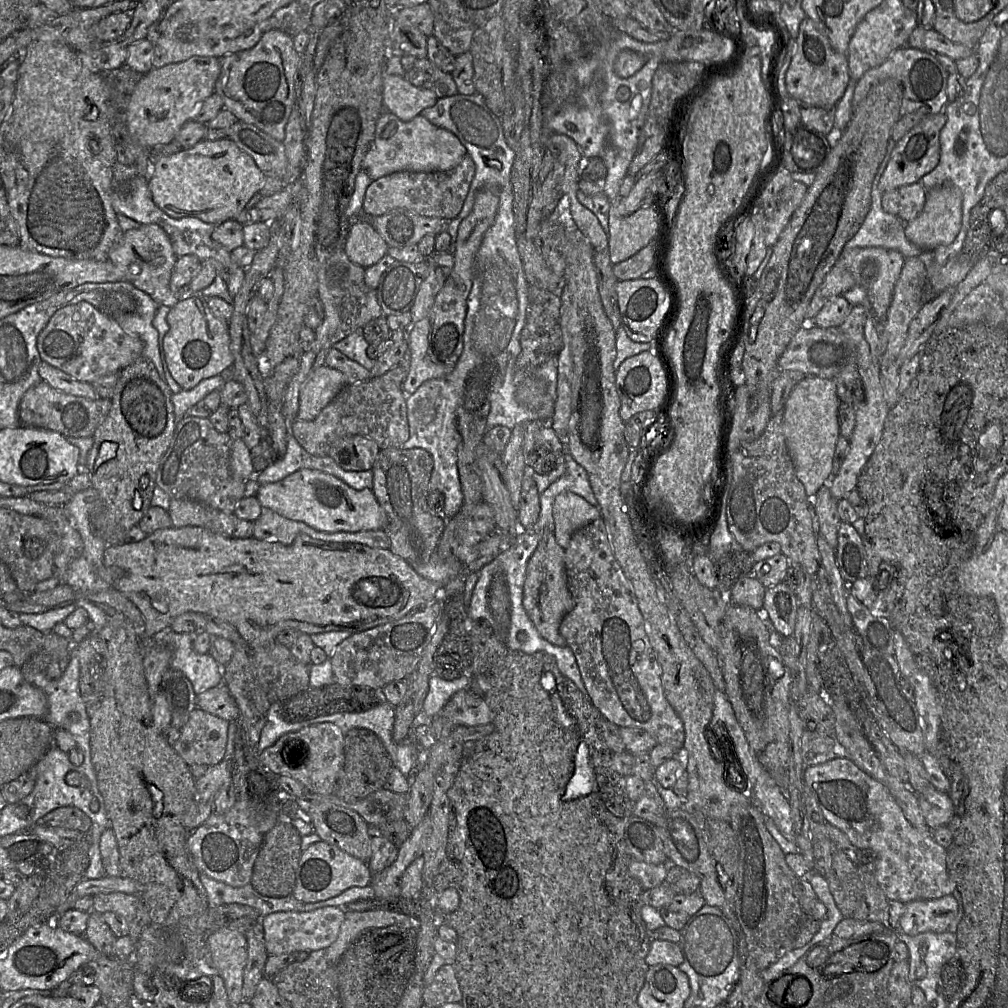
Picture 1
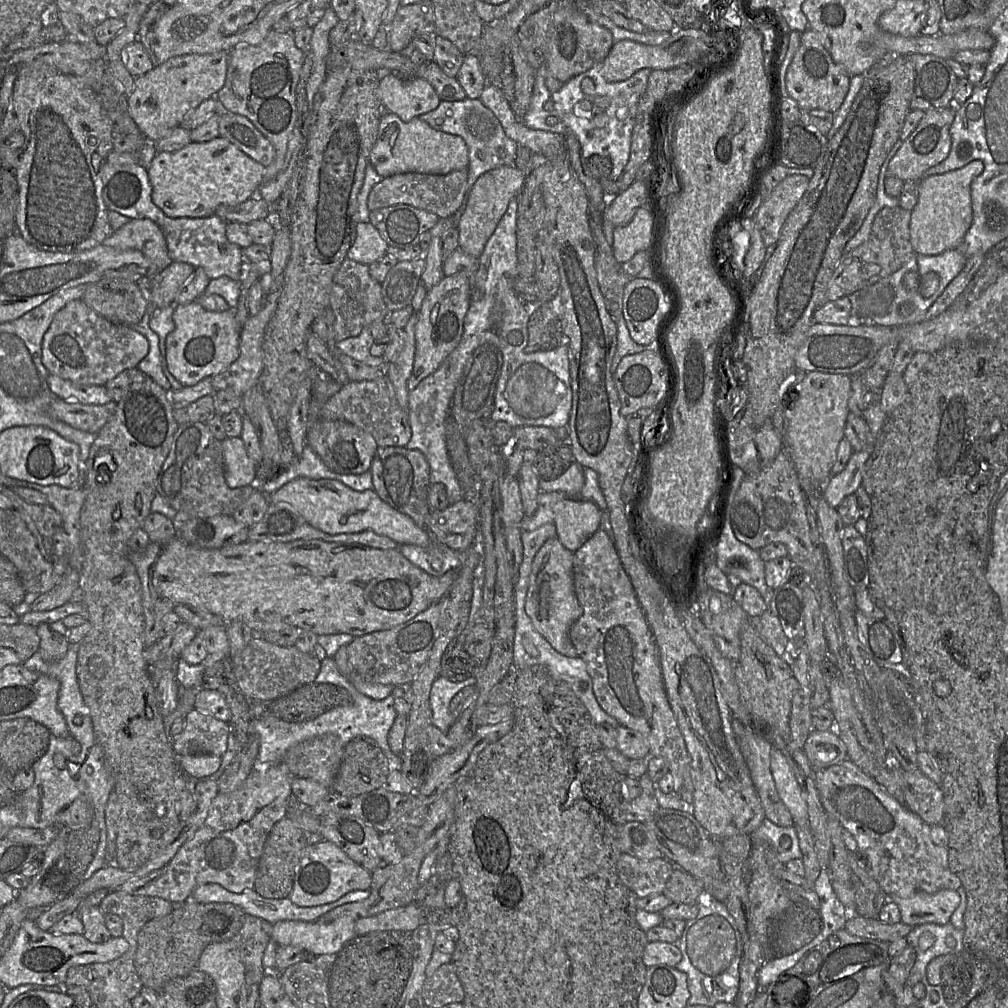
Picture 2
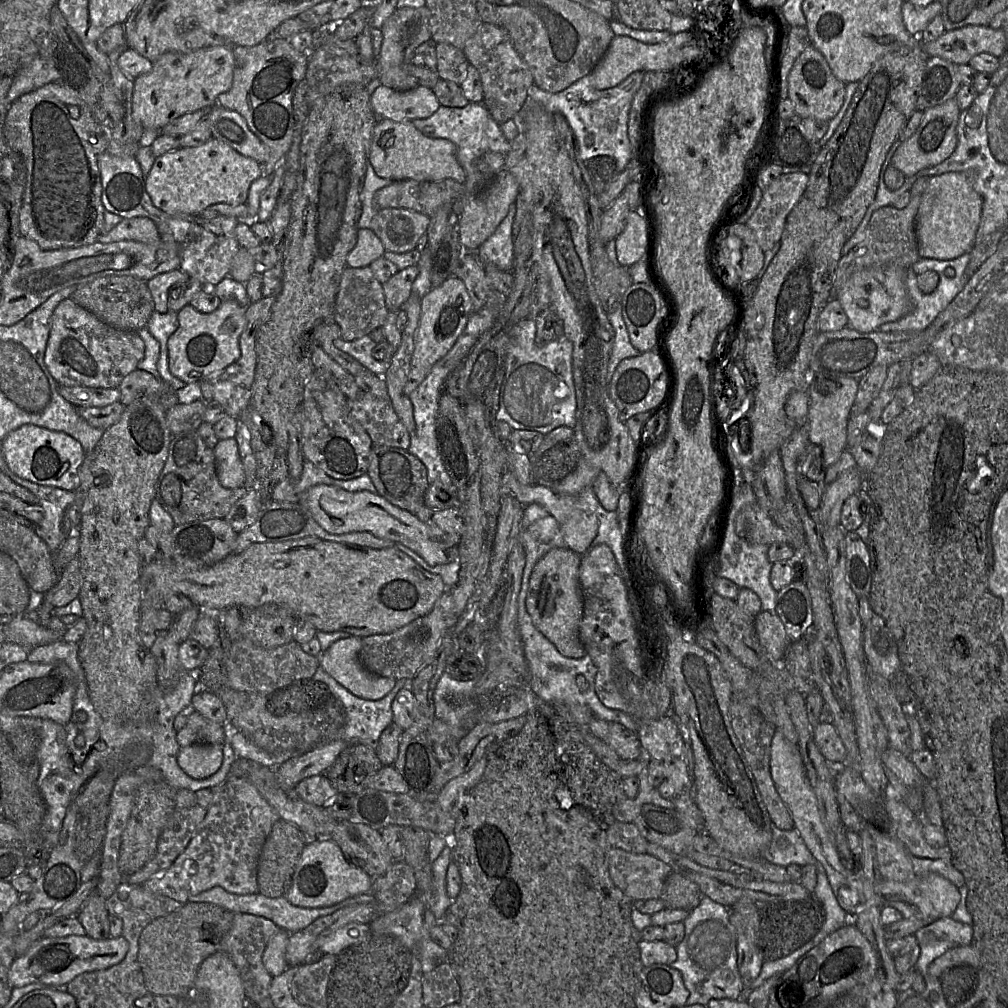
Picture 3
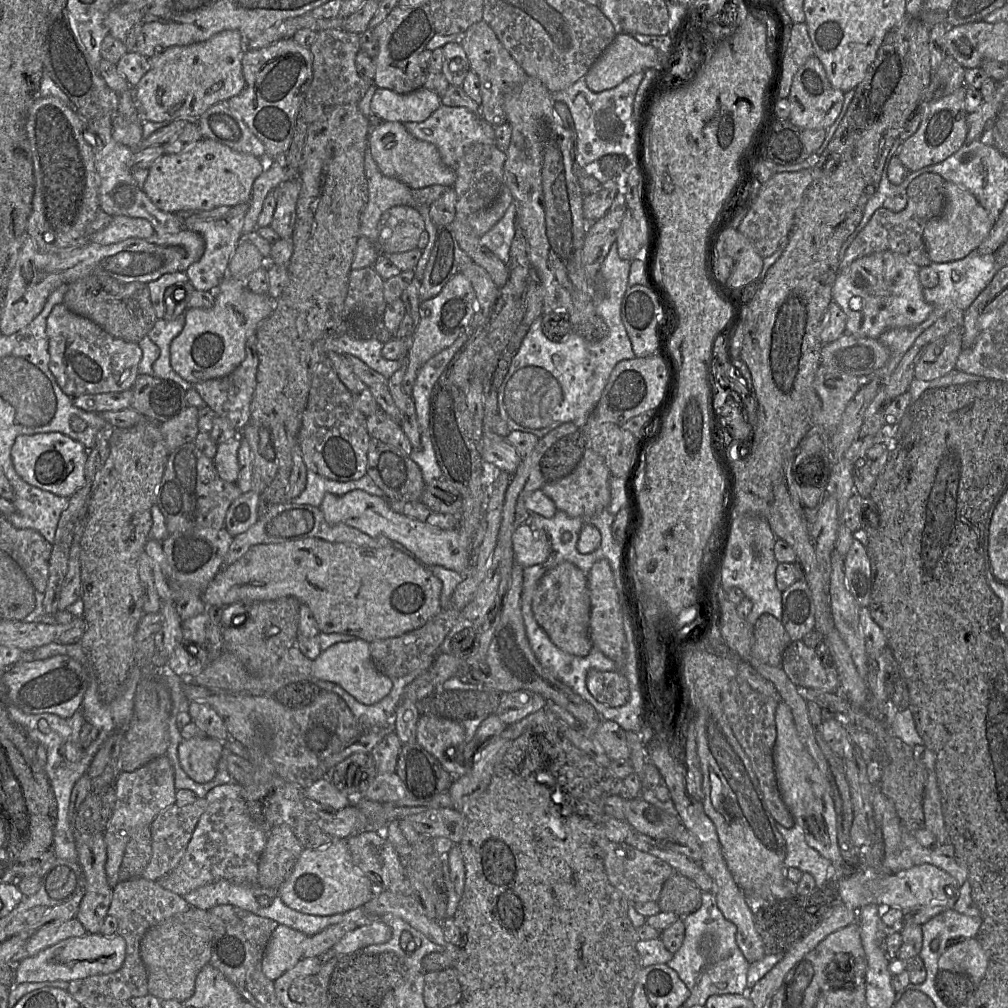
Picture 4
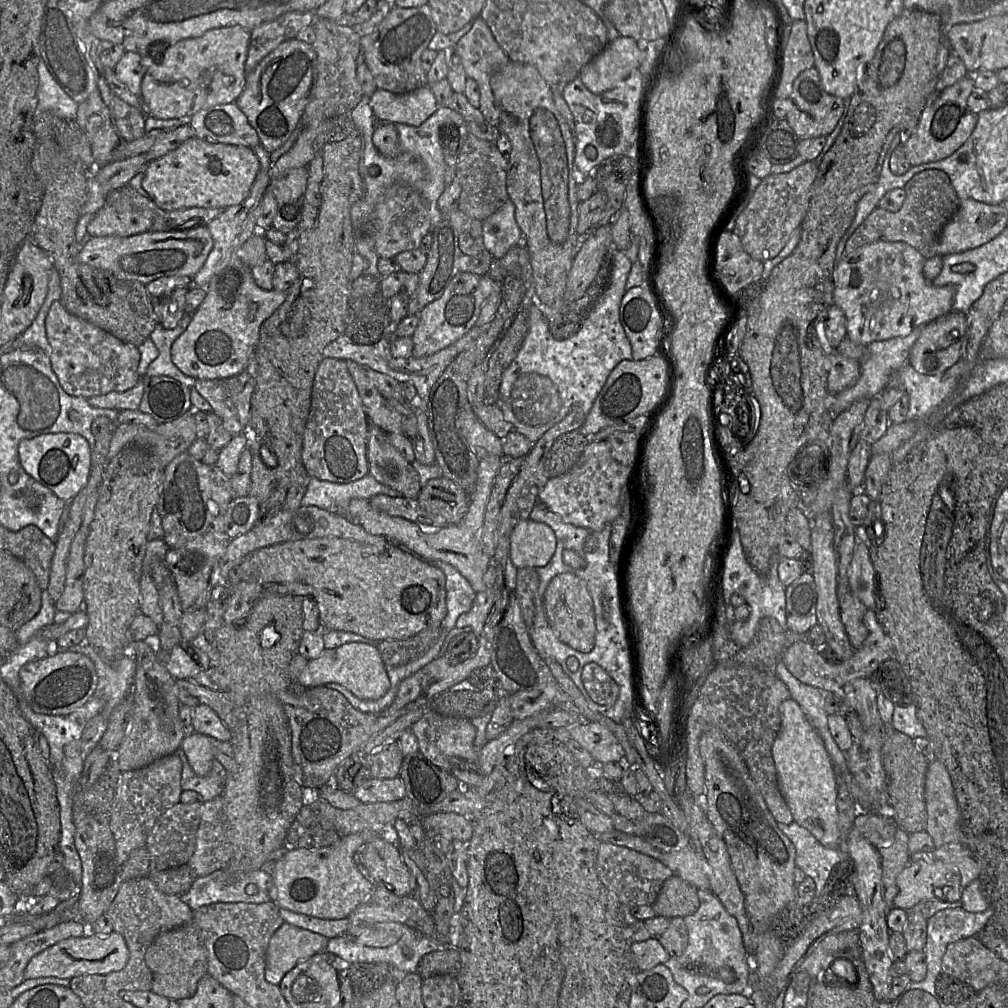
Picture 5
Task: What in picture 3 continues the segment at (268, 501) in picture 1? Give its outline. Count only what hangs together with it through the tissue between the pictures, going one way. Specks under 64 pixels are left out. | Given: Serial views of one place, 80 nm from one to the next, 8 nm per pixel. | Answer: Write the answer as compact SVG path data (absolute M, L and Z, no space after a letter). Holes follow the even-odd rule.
M318 484L299 495L298 503L304 506L314 520L330 534L369 532L377 538L401 543L431 566L458 559L460 536L452 536L423 523L414 514L398 508L378 493L346 491L340 487Z

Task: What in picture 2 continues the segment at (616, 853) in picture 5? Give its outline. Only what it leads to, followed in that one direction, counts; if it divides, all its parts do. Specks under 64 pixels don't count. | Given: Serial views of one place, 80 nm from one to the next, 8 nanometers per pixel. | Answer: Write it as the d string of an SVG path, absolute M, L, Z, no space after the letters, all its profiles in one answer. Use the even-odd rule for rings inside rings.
M627 853L619 856L616 865L619 879L638 898L662 894L675 867L663 857L644 860Z

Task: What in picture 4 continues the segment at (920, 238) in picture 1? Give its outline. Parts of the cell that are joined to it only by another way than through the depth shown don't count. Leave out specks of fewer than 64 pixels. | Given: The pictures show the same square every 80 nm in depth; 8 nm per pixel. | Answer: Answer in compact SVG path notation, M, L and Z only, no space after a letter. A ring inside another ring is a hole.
M946 181L944 208L923 230L923 239L930 261L941 263L964 258L977 249L994 224L995 221L990 218L973 194L953 182Z

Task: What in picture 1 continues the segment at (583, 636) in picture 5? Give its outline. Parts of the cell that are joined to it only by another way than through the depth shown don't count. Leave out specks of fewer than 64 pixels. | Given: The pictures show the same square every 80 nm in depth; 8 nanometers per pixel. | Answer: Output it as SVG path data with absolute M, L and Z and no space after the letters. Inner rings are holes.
M548 527L527 565L523 605L537 631L545 640L559 647L567 646L560 633L560 625L566 614L574 608L574 601L567 583L565 549L557 543L554 532L550 532Z

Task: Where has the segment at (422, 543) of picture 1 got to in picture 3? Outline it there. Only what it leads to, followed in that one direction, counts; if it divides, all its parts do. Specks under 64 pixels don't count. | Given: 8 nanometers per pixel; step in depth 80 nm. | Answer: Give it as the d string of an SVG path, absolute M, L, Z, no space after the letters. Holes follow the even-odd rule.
M373 445L367 470L376 493L394 506L414 514L424 505L425 491L429 485L425 465L408 450L399 447Z

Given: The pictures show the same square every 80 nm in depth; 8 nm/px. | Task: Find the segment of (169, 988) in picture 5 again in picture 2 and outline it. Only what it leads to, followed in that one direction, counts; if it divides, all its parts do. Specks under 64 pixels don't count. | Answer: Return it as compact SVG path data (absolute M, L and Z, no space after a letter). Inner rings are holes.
M187 898L167 915L146 923L138 934L135 967L144 986L162 991L171 979L197 968L203 950L211 943L231 940L243 926L246 913L231 903L200 903Z

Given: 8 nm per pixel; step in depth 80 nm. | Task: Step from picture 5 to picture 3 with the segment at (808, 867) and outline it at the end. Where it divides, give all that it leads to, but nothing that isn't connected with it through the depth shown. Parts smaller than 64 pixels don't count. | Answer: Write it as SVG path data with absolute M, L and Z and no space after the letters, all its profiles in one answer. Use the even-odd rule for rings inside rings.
M772 823L771 829L772 840L762 853L763 858L782 867L790 864L800 867L817 864L795 826L790 830L782 830Z

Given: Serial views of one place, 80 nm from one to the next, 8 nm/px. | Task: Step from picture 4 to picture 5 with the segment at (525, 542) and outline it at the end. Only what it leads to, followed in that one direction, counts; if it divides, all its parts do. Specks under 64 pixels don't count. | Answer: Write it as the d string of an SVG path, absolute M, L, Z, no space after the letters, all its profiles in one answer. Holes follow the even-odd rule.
M530 518L519 522L510 537L510 557L518 568L536 568L549 563L556 550L554 531Z

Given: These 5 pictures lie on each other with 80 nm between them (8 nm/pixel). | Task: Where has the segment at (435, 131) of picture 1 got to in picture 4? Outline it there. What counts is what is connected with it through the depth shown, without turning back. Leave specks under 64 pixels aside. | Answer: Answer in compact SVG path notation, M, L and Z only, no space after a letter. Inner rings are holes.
M377 122L369 133L369 149L381 173L394 178L412 189L433 185L453 187L456 182L455 169L446 166L437 148L412 136L400 122Z

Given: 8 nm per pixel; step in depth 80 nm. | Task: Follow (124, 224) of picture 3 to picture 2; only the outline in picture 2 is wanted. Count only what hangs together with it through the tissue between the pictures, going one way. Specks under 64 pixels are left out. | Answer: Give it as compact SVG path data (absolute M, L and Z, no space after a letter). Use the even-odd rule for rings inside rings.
M132 219L113 231L102 243L118 250L139 250L156 266L156 273L173 260L159 226L150 219Z

